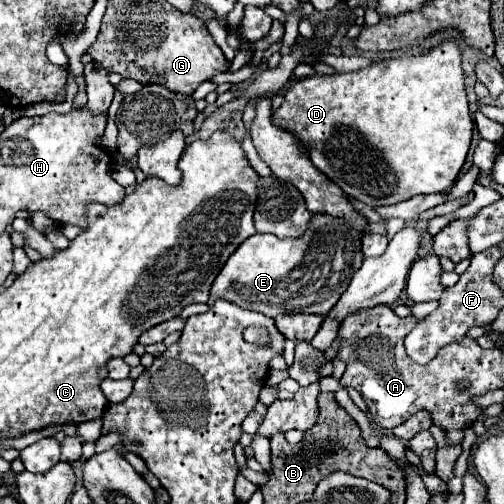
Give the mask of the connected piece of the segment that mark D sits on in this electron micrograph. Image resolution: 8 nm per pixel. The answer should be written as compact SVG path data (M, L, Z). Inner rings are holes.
M446 39L422 55L374 61L352 73L298 79L286 91L282 107L272 115L272 123L286 131L294 131L312 155L316 169L346 195L370 207L394 205L416 195L444 193L454 185L464 165L474 127L468 113L458 43L456 39Z

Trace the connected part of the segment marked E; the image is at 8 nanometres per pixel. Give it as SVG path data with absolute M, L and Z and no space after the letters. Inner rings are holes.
M312 213L310 229L306 229L306 233L302 233L300 237L278 239L272 233L254 233L252 237L248 237L248 241L244 241L230 255L230 259L226 261L226 265L222 267L222 271L218 273L218 277L212 283L208 301L212 303L214 299L226 299L242 309L258 311L268 317L276 317L282 313L326 315L332 311L332 305L336 305L336 301L340 299L340 293L346 291L352 273L356 273L356 269L364 261L364 257L360 253L360 239L362 239L362 231L348 225L346 219L324 215L324 213ZM338 255L342 255L346 261L340 271L338 271L338 267L334 269L334 259Z

